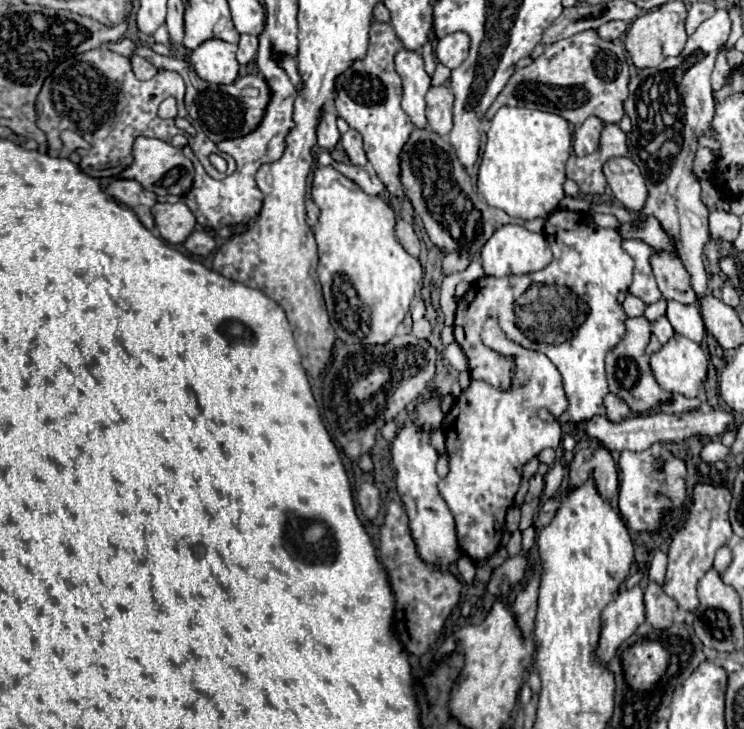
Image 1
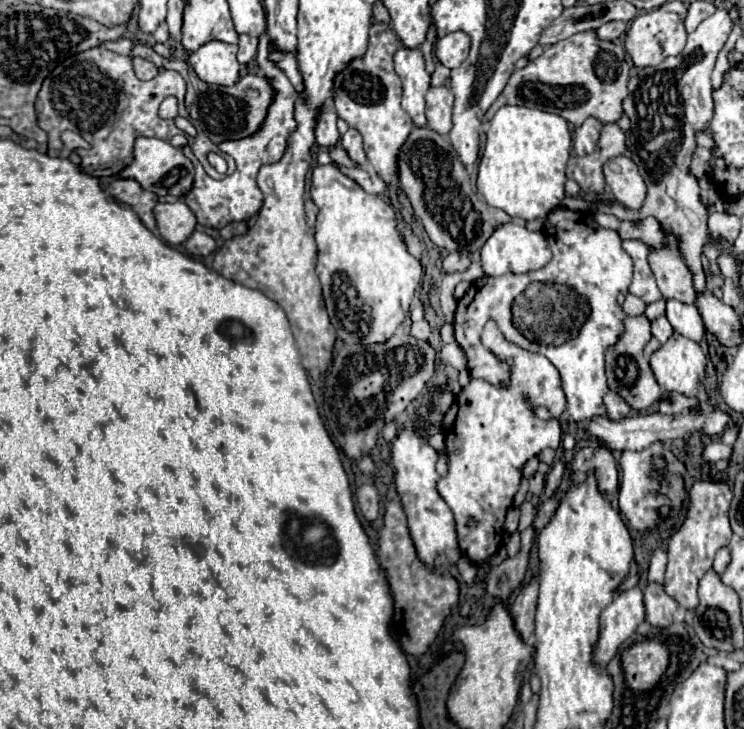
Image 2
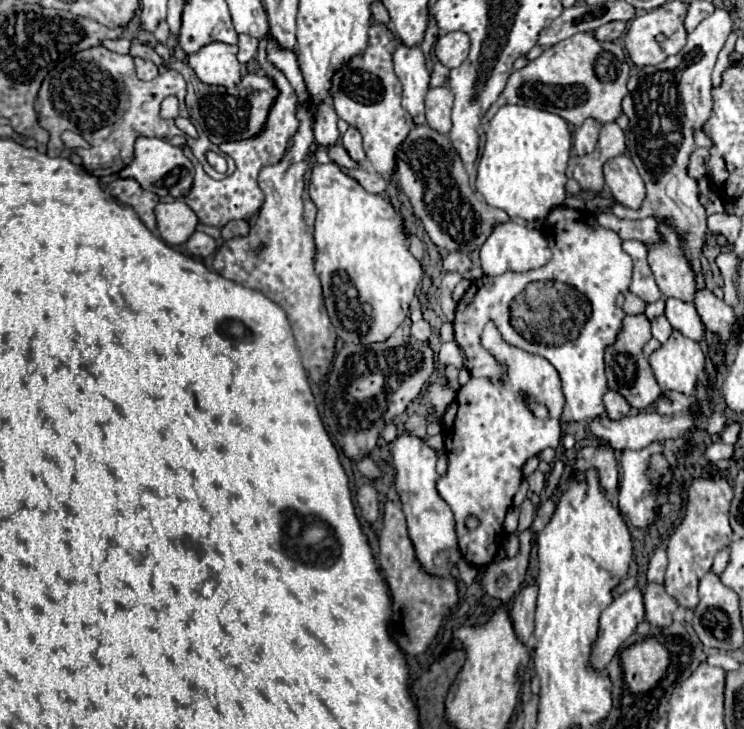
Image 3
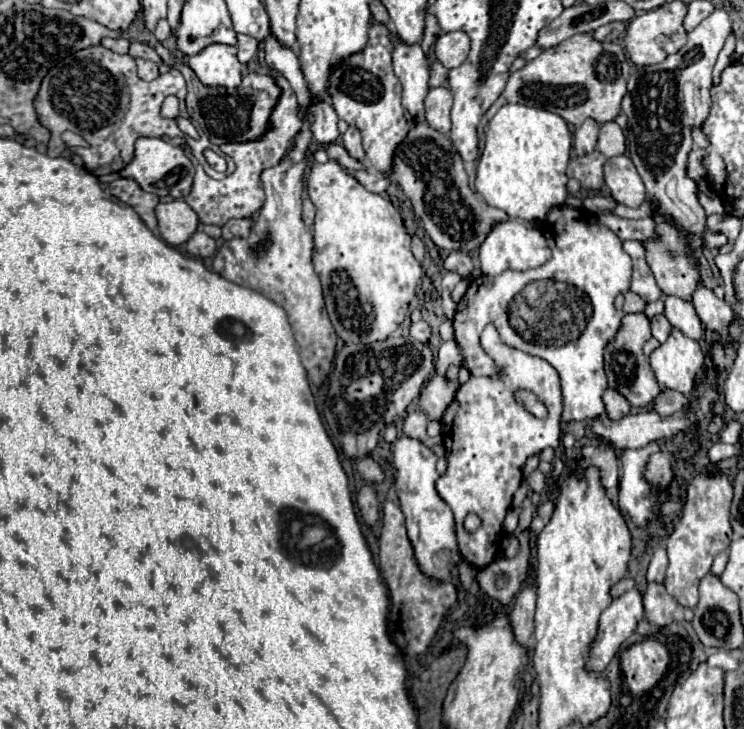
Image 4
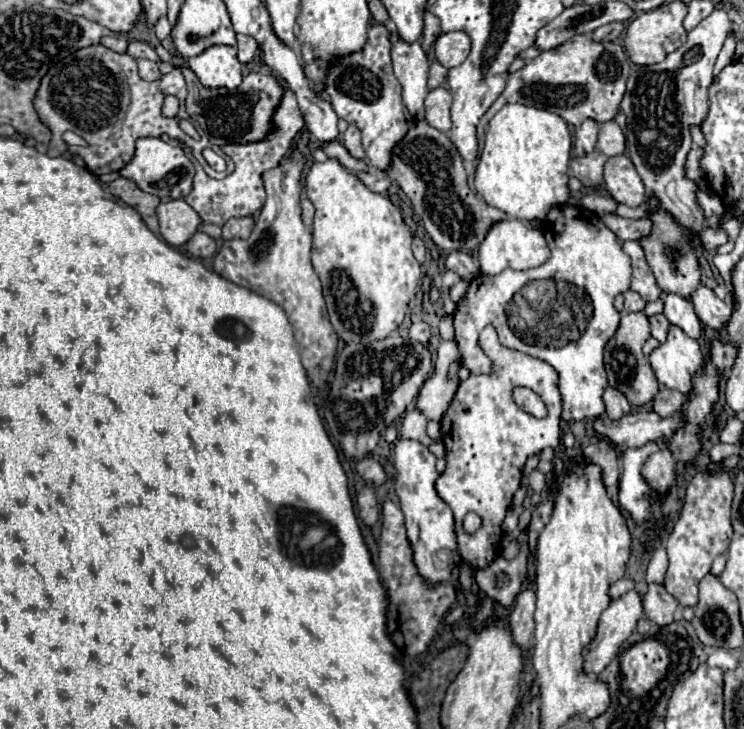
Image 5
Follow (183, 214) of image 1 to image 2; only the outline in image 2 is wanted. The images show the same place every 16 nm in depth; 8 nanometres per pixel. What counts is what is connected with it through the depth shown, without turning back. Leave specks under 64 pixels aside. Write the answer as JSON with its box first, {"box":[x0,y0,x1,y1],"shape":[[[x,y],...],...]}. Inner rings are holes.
{"box":[154,200,198,246],"shape":[[[176,200],[172,204],[156,204],[154,216],[160,236],[172,246],[186,242],[198,224],[194,212],[182,200]]]}

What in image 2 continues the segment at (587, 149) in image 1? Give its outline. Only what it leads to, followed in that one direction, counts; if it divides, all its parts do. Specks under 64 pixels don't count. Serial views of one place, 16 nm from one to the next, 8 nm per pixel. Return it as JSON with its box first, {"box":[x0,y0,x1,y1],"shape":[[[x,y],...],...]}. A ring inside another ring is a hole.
{"box":[574,118,602,156],"shape":[[[588,118],[580,128],[574,130],[574,152],[578,156],[586,156],[594,152],[598,144],[600,128],[602,128],[602,122],[598,122],[596,118]]]}

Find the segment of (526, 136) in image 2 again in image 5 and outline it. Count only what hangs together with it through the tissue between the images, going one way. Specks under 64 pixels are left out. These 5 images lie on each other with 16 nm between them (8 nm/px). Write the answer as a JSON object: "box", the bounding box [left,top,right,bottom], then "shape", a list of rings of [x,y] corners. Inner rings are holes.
{"box":[474,104,572,220],"shape":[[[508,104],[488,124],[474,188],[486,204],[506,212],[510,218],[544,220],[552,206],[566,204],[570,198],[566,176],[570,148],[572,138],[560,116],[524,104]]]}

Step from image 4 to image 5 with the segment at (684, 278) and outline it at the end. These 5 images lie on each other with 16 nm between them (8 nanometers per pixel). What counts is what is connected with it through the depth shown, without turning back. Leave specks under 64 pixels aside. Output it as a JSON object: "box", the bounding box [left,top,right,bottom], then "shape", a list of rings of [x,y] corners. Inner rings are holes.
{"box":[640,196,728,298],"shape":[[[654,196],[648,198],[648,208],[650,208],[648,218],[652,220],[652,232],[648,236],[640,238],[640,246],[642,246],[644,254],[646,254],[646,262],[652,268],[652,272],[656,276],[656,282],[662,288],[662,292],[672,292],[672,294],[690,298],[690,294],[700,286],[698,254],[704,248],[712,252],[718,246],[726,244],[728,242],[728,234],[726,234],[724,228],[710,228],[710,226],[704,226],[698,232],[684,228],[672,214],[668,214],[660,206],[658,198],[654,198]],[[688,234],[690,234],[690,240],[688,240]]]}

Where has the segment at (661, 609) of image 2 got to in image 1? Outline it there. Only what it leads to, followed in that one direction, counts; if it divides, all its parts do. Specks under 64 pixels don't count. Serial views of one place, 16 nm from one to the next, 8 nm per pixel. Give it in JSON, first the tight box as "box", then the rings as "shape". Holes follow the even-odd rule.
{"box":[644,582,678,628],"shape":[[[650,582],[644,590],[644,604],[646,604],[646,622],[654,628],[668,628],[672,626],[672,614],[676,612],[678,604],[672,600],[660,584]]]}

